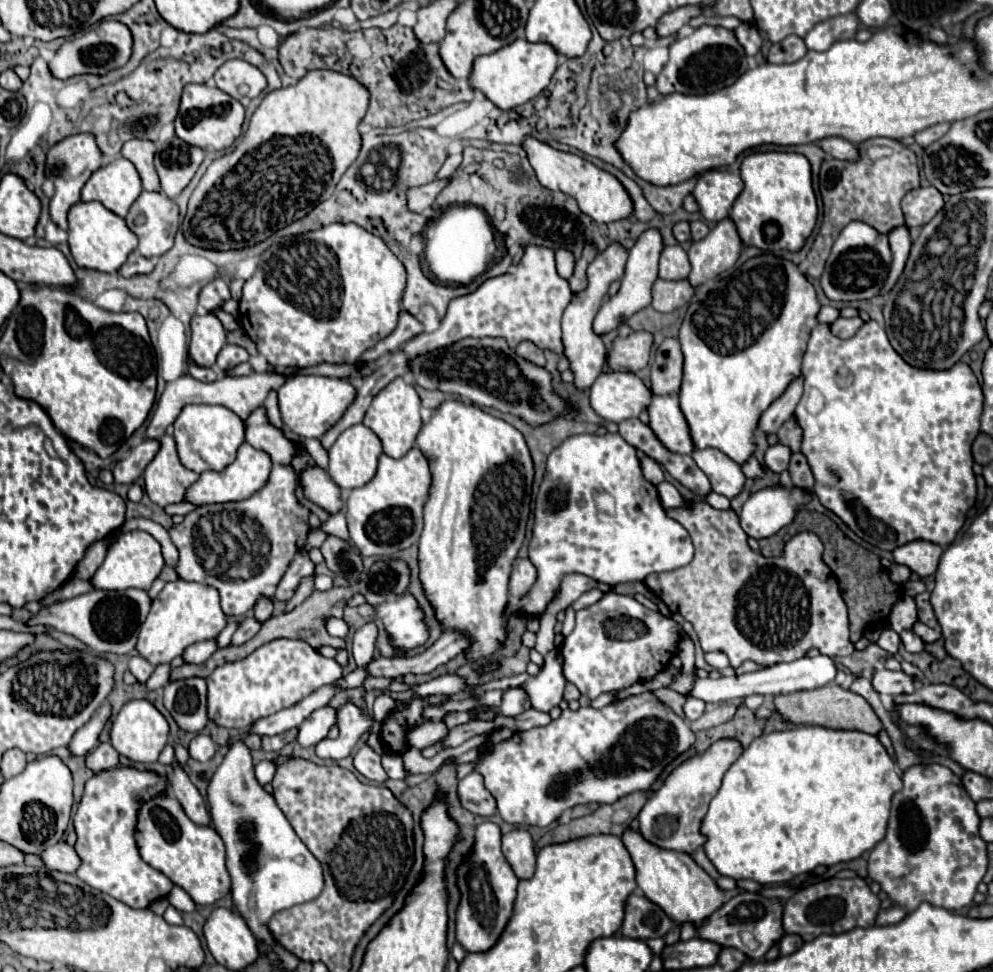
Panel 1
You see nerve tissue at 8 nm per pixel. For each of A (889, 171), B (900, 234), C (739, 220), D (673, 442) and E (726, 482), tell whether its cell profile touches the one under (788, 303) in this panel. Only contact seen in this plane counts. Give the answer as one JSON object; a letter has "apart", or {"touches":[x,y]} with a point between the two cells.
{"A":{"touches":[807,276]},"B":"apart","C":{"touches":[767,252]},"D":{"touches":[686,422]},"E":{"touches":[720,451]}}

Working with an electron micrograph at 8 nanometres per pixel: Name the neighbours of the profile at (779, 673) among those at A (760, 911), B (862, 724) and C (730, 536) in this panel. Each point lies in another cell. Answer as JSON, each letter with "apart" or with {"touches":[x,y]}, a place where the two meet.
{"A":"apart","B":{"touches":[802,689]},"C":{"touches":[785,661]}}

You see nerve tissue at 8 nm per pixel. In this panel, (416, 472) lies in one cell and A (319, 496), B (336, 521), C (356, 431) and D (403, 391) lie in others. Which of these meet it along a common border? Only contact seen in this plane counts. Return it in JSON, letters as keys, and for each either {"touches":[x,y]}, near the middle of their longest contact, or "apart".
{"A":{"touches":[345,501]},"B":{"touches":[347,525]},"C":{"touches":[372,476]},"D":{"touches":[399,457]}}

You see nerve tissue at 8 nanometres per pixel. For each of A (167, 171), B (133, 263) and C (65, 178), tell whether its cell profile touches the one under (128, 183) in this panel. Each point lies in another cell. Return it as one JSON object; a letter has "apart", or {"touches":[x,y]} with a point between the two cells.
{"A":"apart","B":"apart","C":{"touches":[88,179]}}

